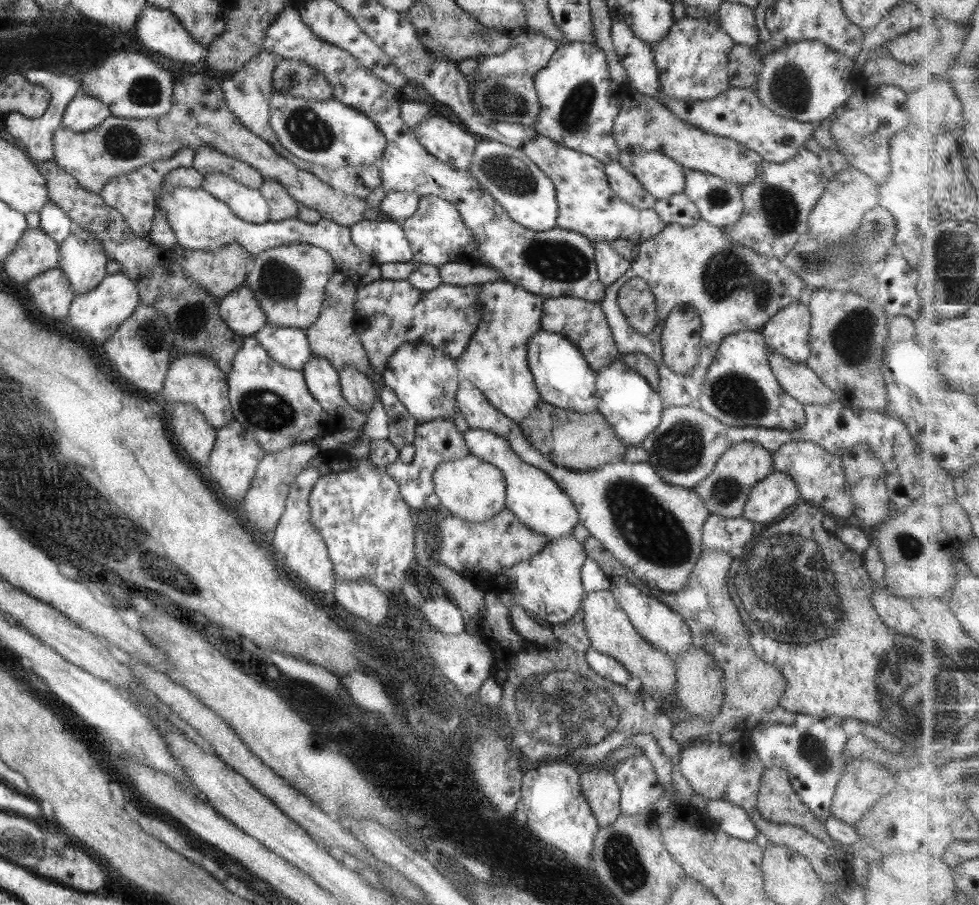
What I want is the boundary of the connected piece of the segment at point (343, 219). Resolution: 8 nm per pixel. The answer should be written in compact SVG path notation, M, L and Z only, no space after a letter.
M202 74L178 76L173 80L171 103L170 112L163 119L148 117L136 120L110 115L95 129L86 132L72 132L61 125L54 133L53 161L71 174L80 186L100 194L115 176L134 172L163 158L168 160L183 148L196 151L202 146L209 146L249 164L264 178L276 179L302 207L317 210L322 219L333 220L345 227L366 219L391 220L379 208L369 206L364 198L346 196L317 176L296 168L289 160L282 158L267 140L250 132L228 108L222 87L218 86L214 78L206 78Z

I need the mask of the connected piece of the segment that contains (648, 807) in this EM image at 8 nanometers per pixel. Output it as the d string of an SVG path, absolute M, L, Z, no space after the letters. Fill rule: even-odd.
M628 756L622 763L610 763L616 784L620 788L619 807L622 814L654 813L661 815L670 800L664 796L658 775L646 756Z

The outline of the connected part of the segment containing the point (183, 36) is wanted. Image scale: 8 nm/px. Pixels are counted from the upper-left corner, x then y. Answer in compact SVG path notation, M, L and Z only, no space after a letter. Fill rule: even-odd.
M147 4L136 28L137 35L146 48L176 62L183 62L185 65L198 64L202 56L207 54L207 49L190 37L172 11Z

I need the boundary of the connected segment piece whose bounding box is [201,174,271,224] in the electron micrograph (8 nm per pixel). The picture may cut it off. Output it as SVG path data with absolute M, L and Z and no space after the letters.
M223 174L203 177L202 190L226 203L236 216L252 224L270 221L271 210L264 195Z

